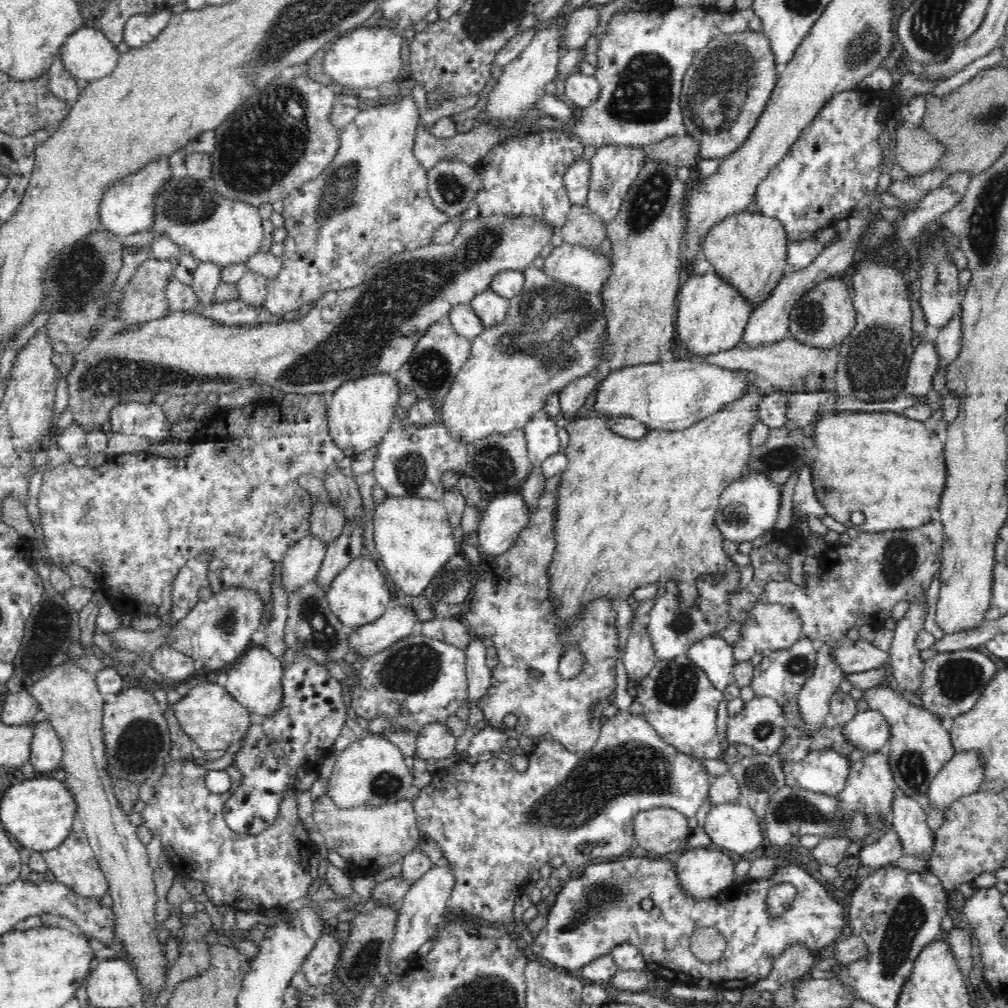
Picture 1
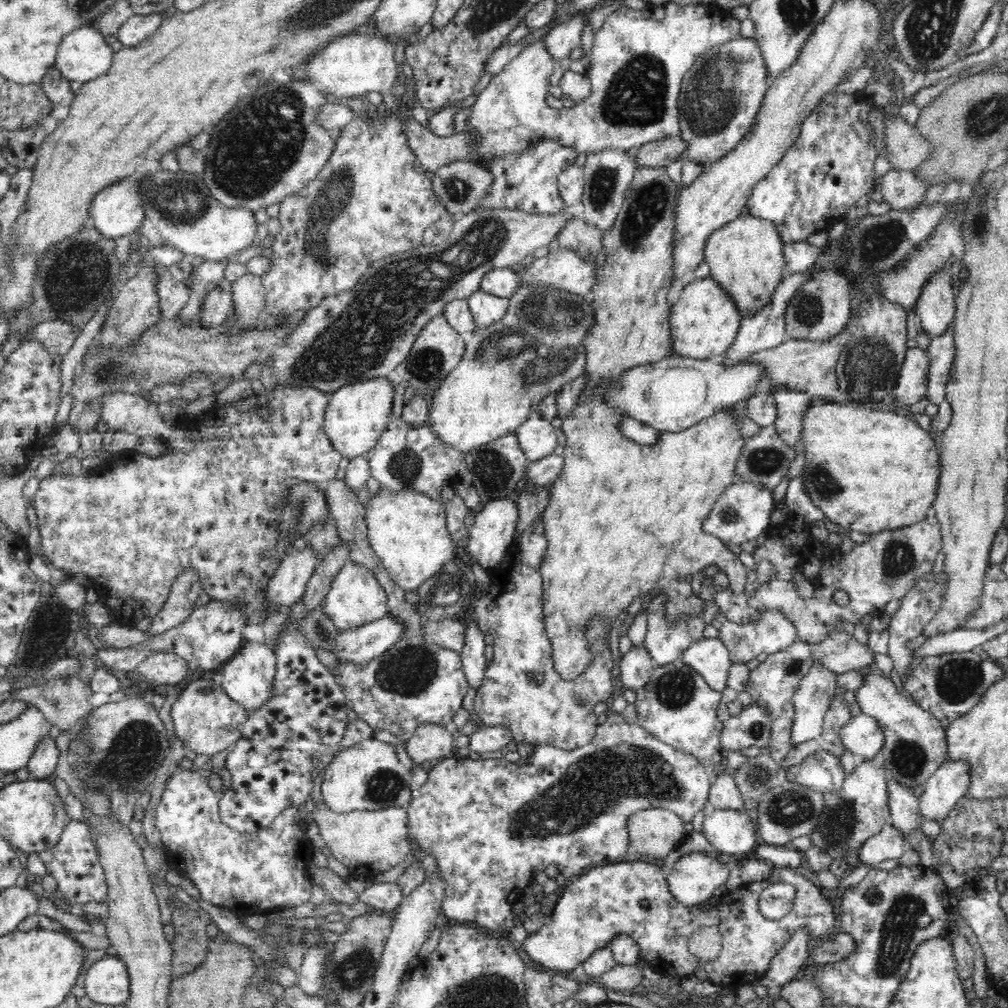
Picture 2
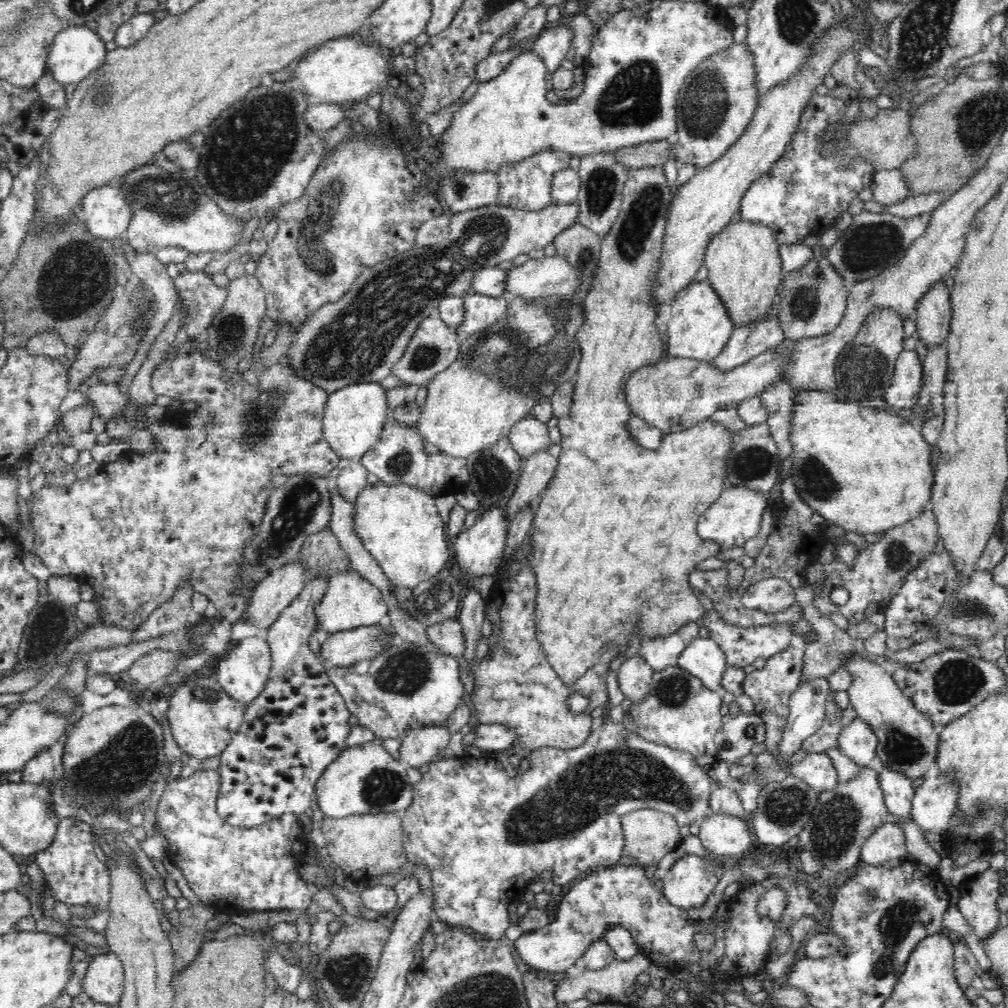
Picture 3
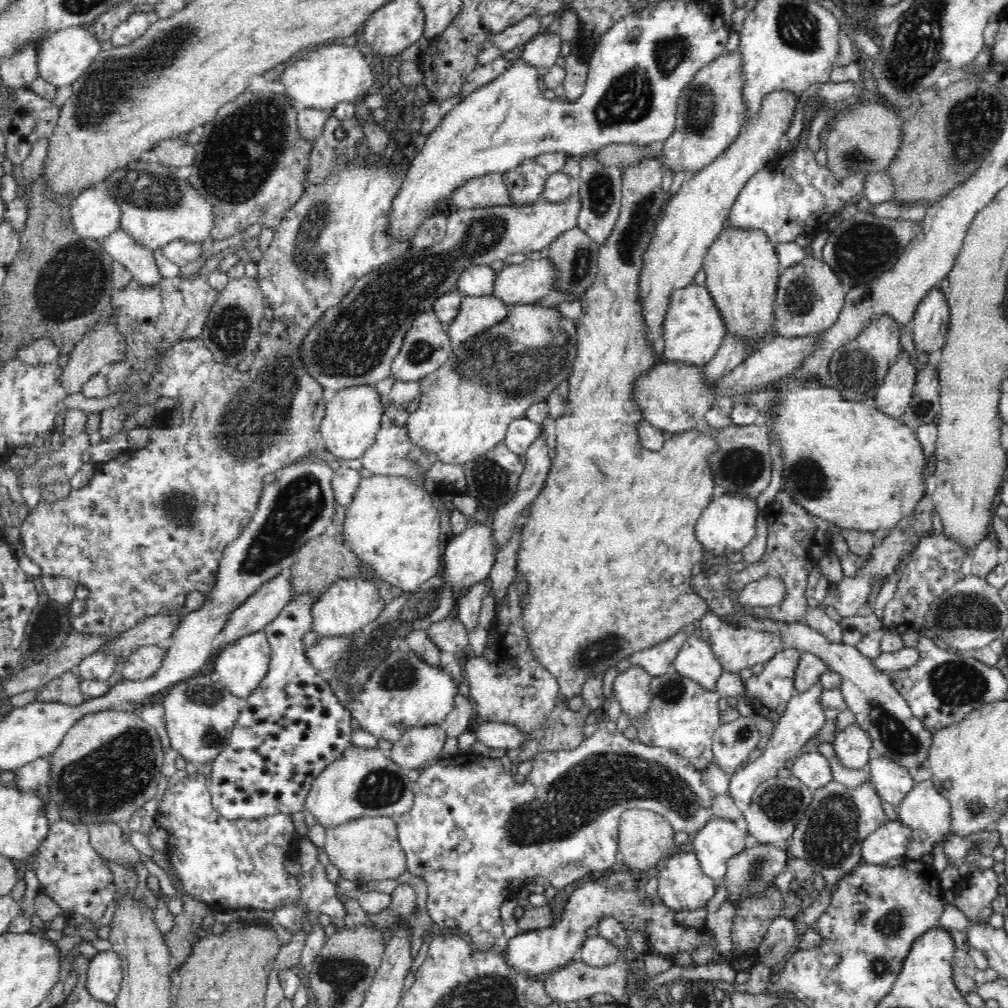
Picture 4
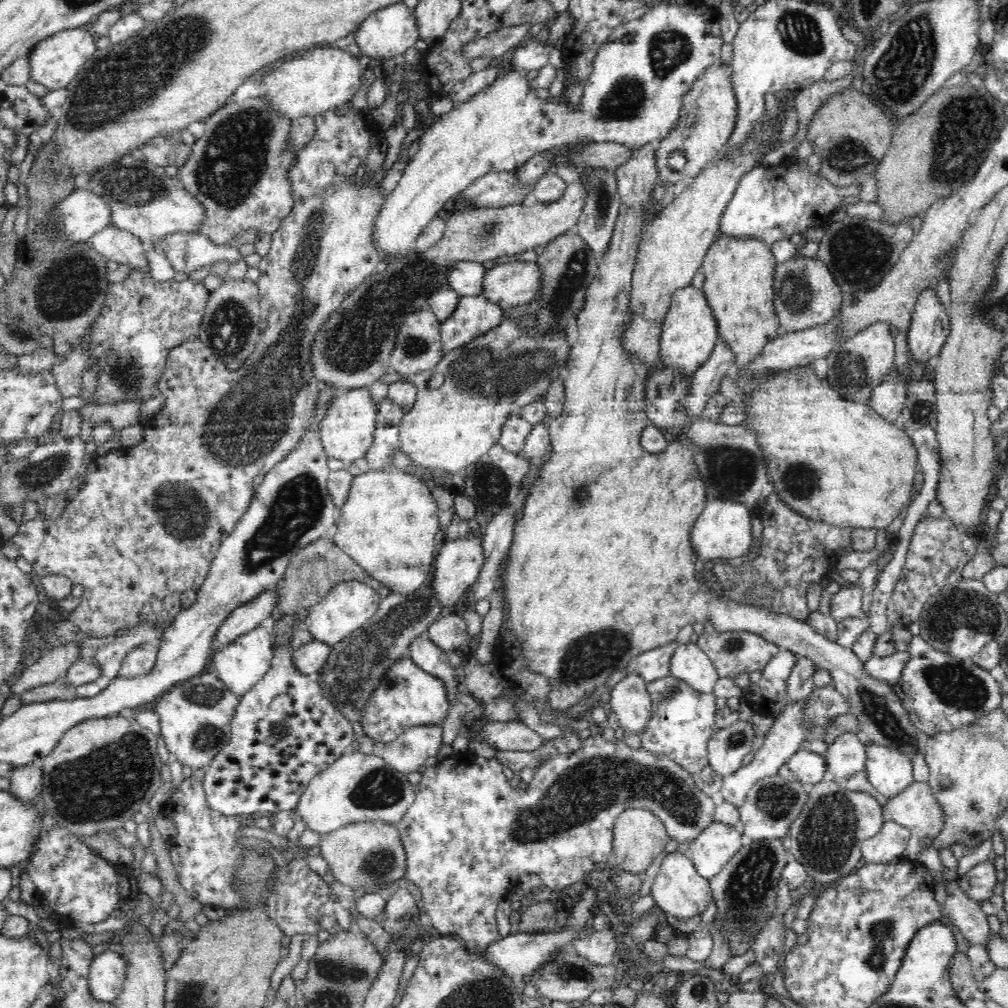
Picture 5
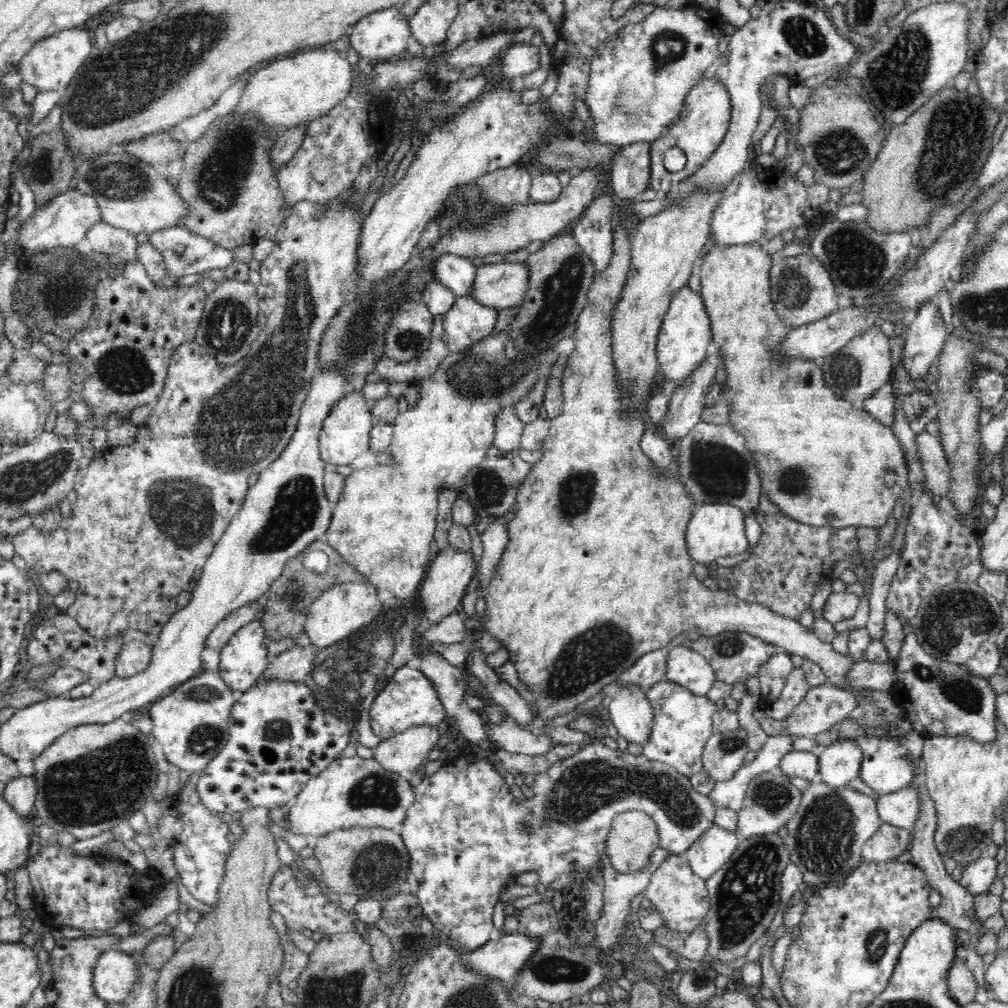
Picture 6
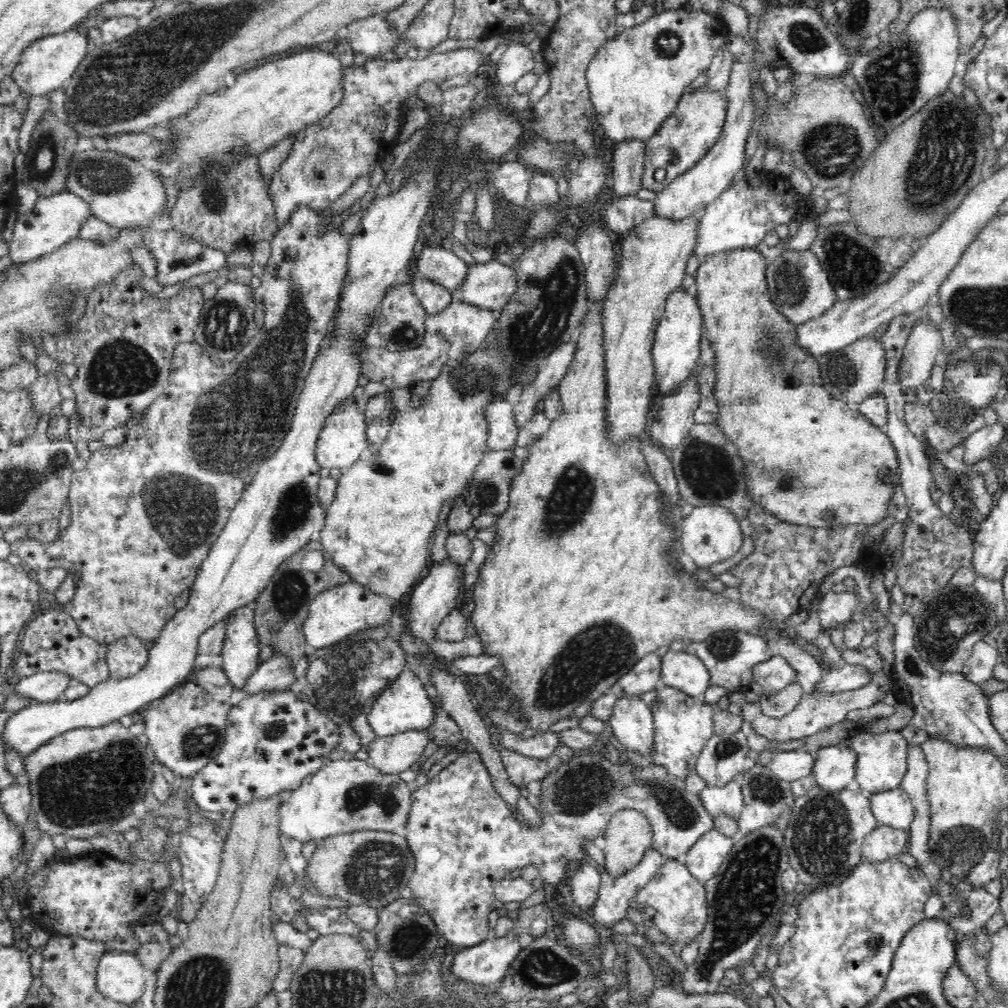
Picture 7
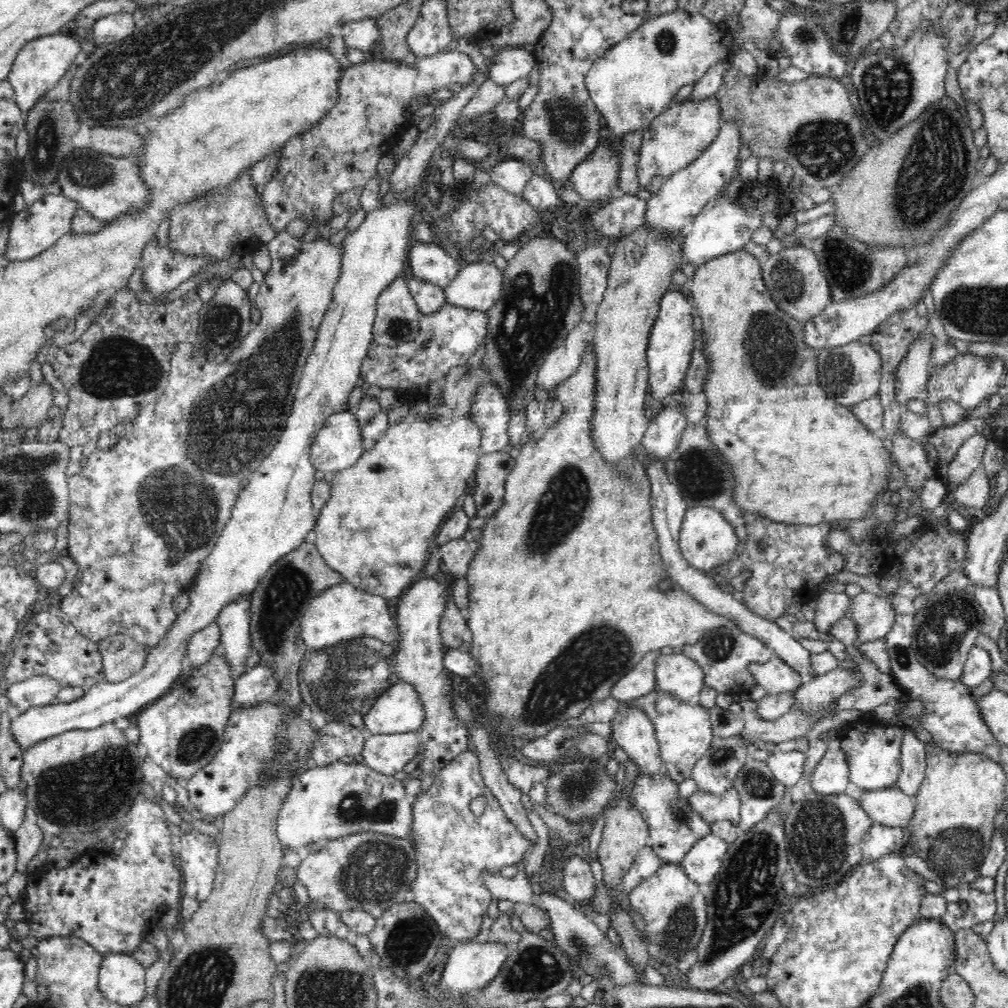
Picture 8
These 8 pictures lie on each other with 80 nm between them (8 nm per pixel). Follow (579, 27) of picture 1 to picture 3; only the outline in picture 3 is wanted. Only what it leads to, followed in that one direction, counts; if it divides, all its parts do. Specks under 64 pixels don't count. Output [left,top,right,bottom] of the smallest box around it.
[532,24,574,74]

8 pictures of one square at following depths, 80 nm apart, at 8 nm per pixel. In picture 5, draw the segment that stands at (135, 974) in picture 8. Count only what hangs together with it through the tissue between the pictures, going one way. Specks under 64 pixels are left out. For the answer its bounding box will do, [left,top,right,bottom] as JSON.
[88,949,125,1003]

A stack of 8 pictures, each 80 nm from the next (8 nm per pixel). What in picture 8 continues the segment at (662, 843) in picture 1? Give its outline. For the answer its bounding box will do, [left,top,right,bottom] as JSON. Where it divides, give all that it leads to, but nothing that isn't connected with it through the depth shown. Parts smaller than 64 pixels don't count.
[598,798,649,886]

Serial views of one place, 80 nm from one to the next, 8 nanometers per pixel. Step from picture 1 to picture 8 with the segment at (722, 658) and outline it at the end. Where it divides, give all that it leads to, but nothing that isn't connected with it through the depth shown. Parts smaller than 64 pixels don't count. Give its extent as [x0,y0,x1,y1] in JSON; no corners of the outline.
[656,653,705,701]

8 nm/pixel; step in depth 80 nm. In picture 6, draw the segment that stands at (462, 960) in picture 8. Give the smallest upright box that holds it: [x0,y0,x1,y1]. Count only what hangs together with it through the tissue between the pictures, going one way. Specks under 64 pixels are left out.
[466,933,543,986]

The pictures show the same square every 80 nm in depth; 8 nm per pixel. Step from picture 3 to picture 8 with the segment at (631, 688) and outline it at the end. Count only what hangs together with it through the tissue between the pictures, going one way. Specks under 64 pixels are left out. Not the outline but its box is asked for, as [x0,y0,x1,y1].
[610,700,665,774]

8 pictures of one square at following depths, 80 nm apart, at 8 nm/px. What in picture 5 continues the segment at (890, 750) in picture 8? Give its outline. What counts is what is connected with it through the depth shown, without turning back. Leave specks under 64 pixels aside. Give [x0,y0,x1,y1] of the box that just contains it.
[865,741,913,800]

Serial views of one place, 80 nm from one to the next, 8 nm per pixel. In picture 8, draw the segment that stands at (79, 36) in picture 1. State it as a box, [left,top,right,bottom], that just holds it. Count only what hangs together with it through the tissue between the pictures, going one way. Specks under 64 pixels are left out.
[8,33,82,115]

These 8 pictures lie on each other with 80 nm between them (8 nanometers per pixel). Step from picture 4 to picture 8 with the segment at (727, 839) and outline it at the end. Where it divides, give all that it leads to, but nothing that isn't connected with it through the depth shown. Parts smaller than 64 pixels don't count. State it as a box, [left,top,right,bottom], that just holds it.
[681,832,728,888]

